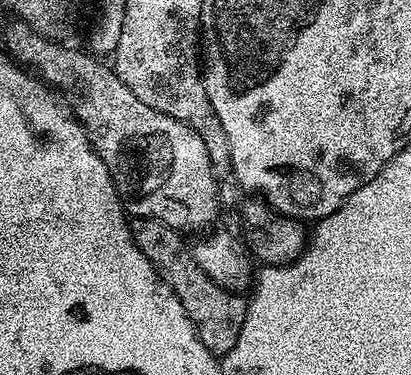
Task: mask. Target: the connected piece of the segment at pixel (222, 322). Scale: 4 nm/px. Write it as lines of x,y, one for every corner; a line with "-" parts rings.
142,218
132,219
130,225
137,246
157,269
160,278
173,290
173,294
177,294
203,345
216,358
221,358
226,352
233,350
241,334
241,326
245,322
248,301
242,295
232,292
229,288
222,288
217,281
209,278
209,274
205,274
205,270
197,266
188,245
187,248
183,245
184,237
176,229
160,220

